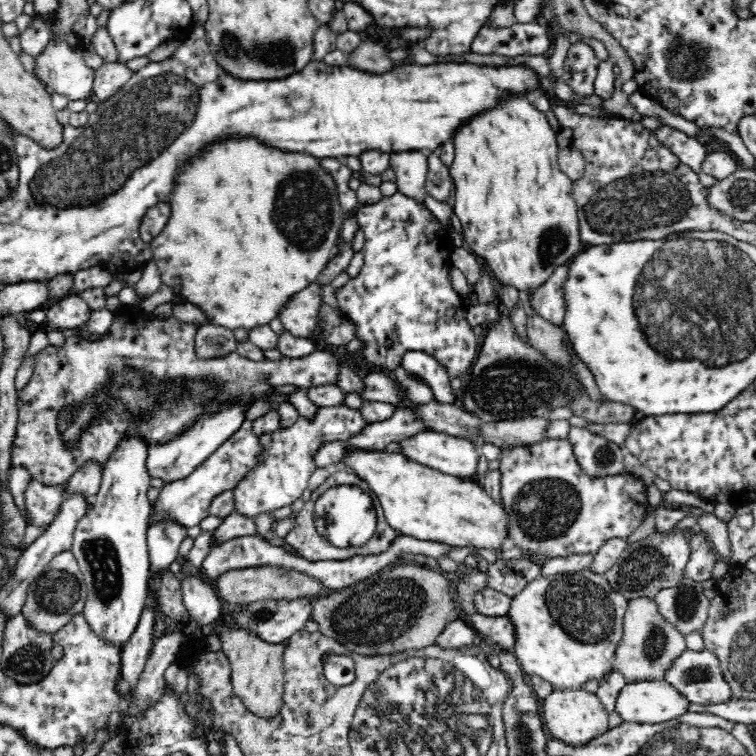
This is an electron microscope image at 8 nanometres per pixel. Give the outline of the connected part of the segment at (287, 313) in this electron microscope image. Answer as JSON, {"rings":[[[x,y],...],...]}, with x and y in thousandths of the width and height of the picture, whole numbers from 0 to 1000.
{"rings":[[[421,373],[405,378],[396,388],[388,389],[384,397],[369,410],[368,421],[376,435],[392,447],[419,450],[423,435],[421,414],[426,402],[426,385]]]}

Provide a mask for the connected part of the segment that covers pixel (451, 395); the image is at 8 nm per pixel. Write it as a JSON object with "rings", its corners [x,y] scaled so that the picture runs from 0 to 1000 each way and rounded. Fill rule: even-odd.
{"rings":[[[545,463],[532,471],[530,483],[545,496],[562,503],[573,516],[573,526],[579,532],[607,536],[607,520],[598,515],[594,495],[574,472],[558,464]]]}

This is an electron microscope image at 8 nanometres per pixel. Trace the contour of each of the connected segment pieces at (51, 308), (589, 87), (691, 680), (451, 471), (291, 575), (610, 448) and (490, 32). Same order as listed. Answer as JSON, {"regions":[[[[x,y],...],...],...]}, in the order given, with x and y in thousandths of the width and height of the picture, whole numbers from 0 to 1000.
{"regions":[[[[103,388],[87,389],[83,394],[60,406],[63,433],[101,435],[119,423],[119,406]]],[[[772,53],[754,60],[746,81],[743,106],[767,127],[786,124],[786,108],[794,81]]],[[[905,858],[897,870],[892,872],[886,886],[878,892],[878,901],[892,907],[897,917],[913,931],[923,934],[944,934],[944,931],[958,931],[970,922],[967,907],[956,894],[950,869],[937,858],[918,861]]],[[[566,569],[552,571],[544,578],[536,579],[532,585],[526,585],[526,590],[529,589],[534,602],[560,616],[606,632],[632,632],[631,616],[635,597],[619,581]]],[[[343,749],[331,750],[329,753],[299,755],[298,758],[290,759],[290,763],[283,770],[283,778],[290,791],[296,794],[296,796],[321,800],[352,792],[370,795],[376,792],[407,790],[415,794],[439,782],[414,762],[407,762],[393,754],[370,751],[369,749]]],[[[755,565],[750,577],[762,612],[783,632],[827,626],[824,594],[802,578],[778,570],[775,565]]],[[[646,28],[638,33],[623,58],[626,69],[673,75],[688,71],[725,74],[730,63],[731,50],[728,49],[728,42],[710,29],[683,29],[673,36],[653,36]]]]}

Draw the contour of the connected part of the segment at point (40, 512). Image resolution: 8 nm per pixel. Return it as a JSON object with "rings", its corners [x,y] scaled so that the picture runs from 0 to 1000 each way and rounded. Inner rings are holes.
{"rings":[[[42,634],[33,651],[36,693],[63,696],[71,688],[86,656],[86,640],[61,643]]]}

